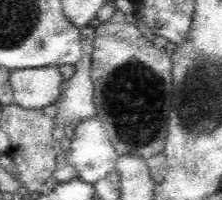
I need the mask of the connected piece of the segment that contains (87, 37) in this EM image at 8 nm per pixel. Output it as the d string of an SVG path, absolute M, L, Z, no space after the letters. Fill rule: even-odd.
M89 25L80 28L82 56L74 64L75 72L62 82L61 94L55 101L57 115L54 118L57 127L65 128L69 124L79 126L83 120L96 116L94 84L90 76L95 30Z

